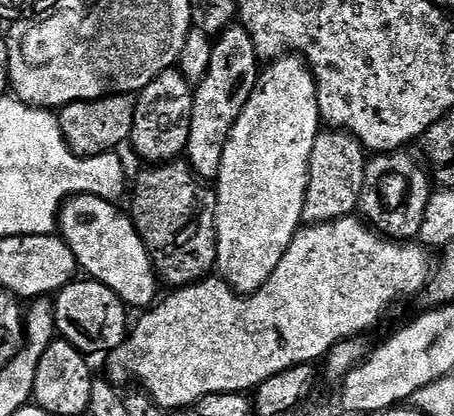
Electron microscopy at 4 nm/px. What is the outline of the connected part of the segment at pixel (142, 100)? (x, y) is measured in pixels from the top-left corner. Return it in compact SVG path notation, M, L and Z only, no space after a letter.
M178 68L161 72L157 80L140 90L135 98L133 132L129 139L132 146L147 164L162 164L182 159L187 152L191 113L195 103L195 90Z

